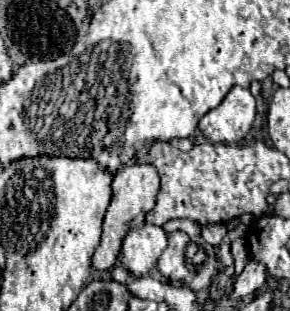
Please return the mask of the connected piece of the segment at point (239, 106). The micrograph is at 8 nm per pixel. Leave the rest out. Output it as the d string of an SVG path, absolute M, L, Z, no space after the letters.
M232 87L224 101L200 119L198 129L212 143L236 143L250 131L254 117L256 101L252 93L244 87Z

